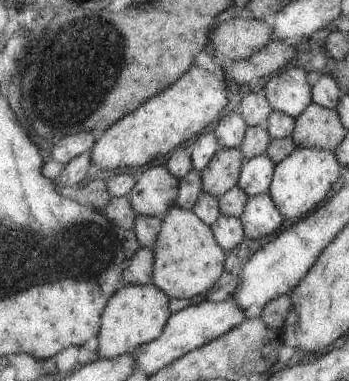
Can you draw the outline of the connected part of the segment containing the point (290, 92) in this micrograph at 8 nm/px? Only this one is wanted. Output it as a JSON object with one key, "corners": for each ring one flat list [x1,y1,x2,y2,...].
{"corners":[[289,64,272,74,262,88,264,98,272,111,279,111,294,119,309,106,311,88,307,83,306,72,301,72,297,65]]}

